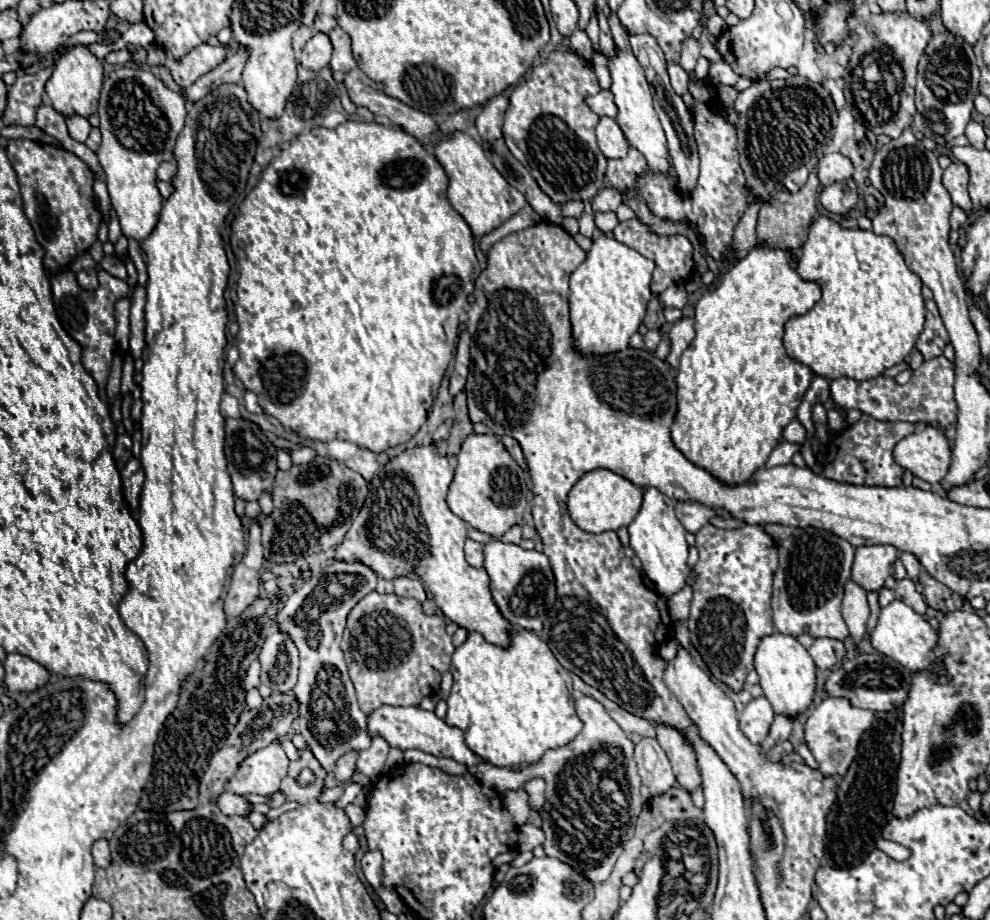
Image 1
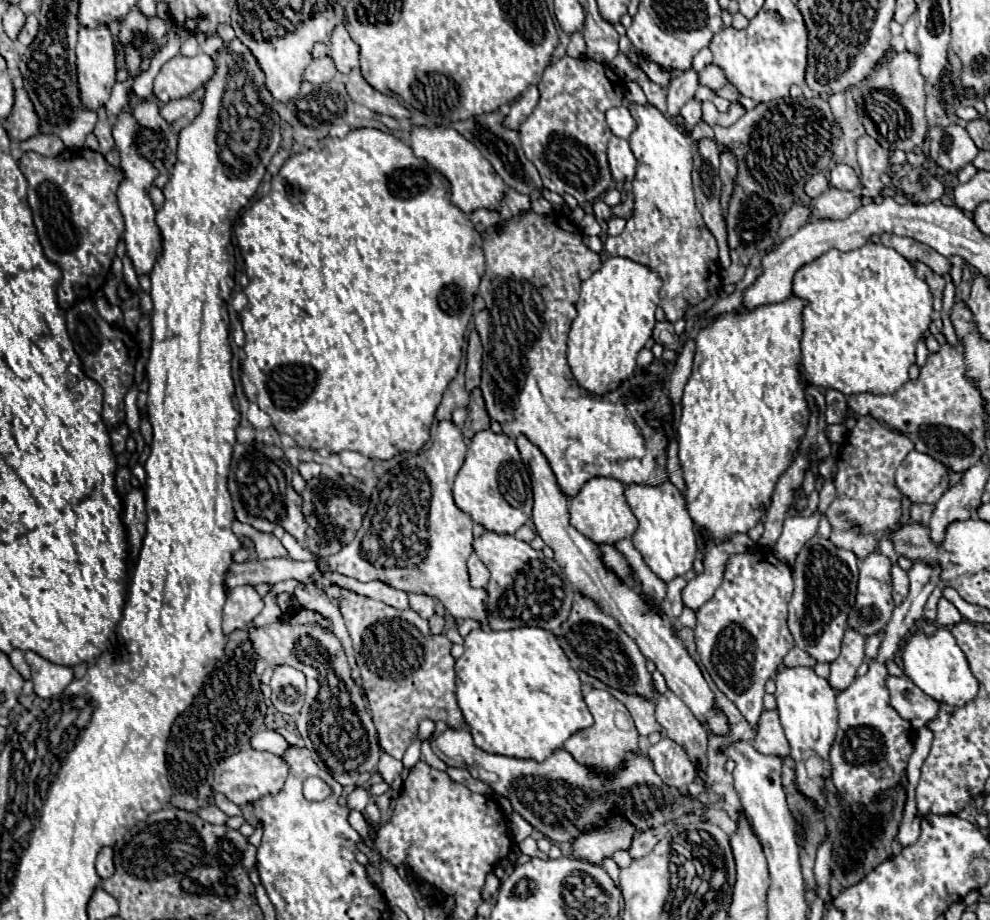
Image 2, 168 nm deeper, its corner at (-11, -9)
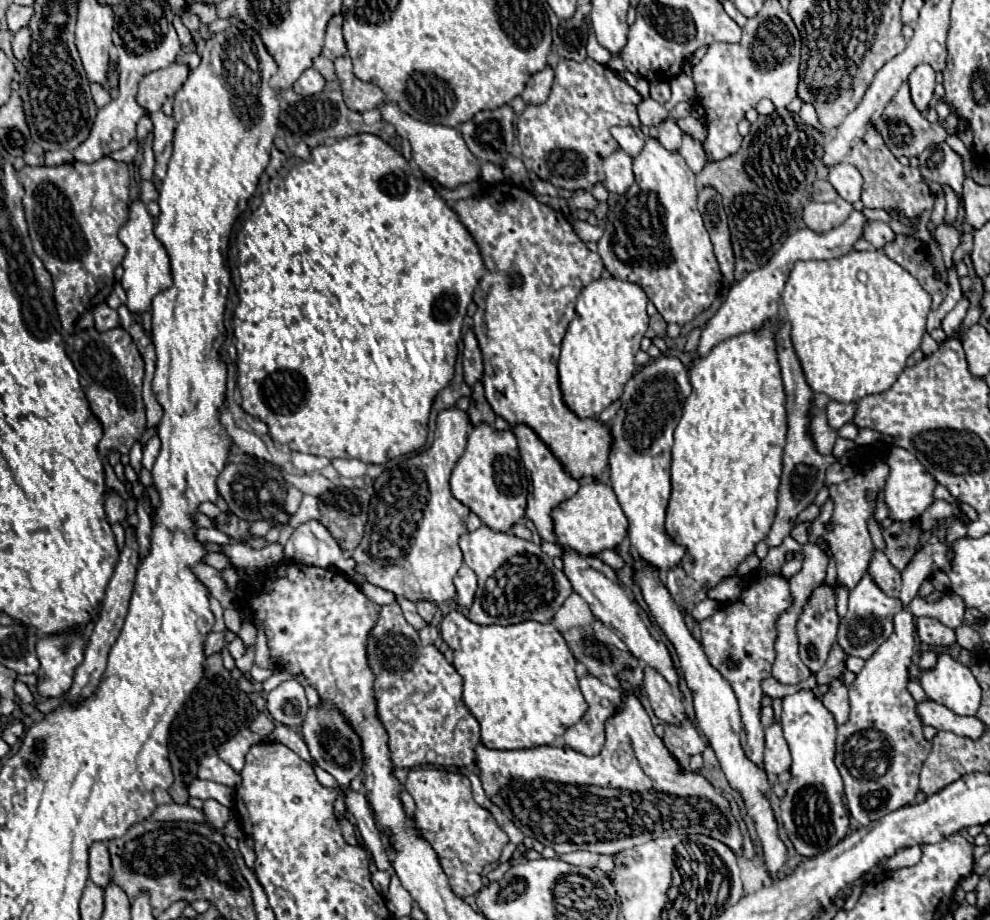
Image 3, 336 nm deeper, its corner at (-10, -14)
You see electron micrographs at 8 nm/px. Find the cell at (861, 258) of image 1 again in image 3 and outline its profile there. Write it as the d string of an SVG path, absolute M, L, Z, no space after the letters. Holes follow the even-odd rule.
M870 250L850 252L834 260L796 262L782 292L782 302L792 326L792 344L810 388L836 402L858 402L864 396L888 390L896 382L908 356L922 342L932 300L908 270L884 252Z

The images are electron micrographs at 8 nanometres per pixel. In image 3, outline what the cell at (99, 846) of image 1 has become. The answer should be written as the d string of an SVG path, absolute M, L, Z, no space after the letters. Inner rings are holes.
M94 842L90 848L90 880L100 886L106 888L110 882L110 854L106 844L102 842Z

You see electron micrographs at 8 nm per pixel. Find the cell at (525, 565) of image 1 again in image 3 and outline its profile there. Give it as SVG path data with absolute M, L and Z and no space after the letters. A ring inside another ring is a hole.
M480 526L474 532L466 532L460 538L464 562L478 576L478 590L474 604L468 610L468 618L480 626L510 626L516 622L552 622L566 598L572 594L572 586L562 570L552 564L538 544L516 538L514 534L494 532L488 526Z

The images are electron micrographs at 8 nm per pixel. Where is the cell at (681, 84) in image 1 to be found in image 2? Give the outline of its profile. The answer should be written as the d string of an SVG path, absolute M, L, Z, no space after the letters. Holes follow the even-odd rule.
M689 101L685 105L685 109L681 109L681 117L683 117L683 127L687 133L693 131L693 127L697 125L697 121L701 119L701 103L699 101Z

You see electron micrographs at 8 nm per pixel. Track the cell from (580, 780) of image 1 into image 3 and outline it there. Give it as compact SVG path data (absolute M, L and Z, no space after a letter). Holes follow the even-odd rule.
M584 676L580 680L580 690L590 708L578 724L566 730L564 742L566 746L584 756L596 756L604 748L604 728L608 718L616 714L616 706L620 706L622 692L602 684L594 676Z

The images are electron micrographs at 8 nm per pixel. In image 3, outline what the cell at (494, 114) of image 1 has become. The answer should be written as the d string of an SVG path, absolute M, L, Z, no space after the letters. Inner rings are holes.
M546 66L542 72L536 72L528 80L528 84L526 84L524 92L522 92L524 104L526 106L530 106L530 104L544 104L546 98L548 98L548 94L550 94L552 78L554 78L554 72L552 72L550 66Z

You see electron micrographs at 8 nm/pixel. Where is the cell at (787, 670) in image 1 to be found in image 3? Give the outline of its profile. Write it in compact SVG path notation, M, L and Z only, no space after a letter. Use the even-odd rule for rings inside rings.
M802 688L796 694L782 698L780 726L792 752L792 778L780 806L782 826L786 828L786 834L790 836L798 854L808 858L818 856L824 850L836 846L850 830L842 778L834 766L836 720L812 690Z

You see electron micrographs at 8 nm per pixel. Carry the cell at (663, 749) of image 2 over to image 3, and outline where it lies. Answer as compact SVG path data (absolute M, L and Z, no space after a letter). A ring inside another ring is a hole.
M686 720L680 726L666 726L664 730L664 744L676 758L680 770L690 770L690 756L702 754L706 748L700 732L692 726L690 720Z

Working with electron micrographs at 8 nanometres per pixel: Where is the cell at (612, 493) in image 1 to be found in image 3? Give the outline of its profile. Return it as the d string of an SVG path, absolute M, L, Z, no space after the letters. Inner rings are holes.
M600 482L582 484L572 498L554 508L552 518L558 540L580 554L598 554L606 548L616 548L628 536L628 518L624 516L614 490Z

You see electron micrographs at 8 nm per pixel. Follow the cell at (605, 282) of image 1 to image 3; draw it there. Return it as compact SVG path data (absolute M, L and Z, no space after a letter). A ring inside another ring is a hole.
M616 276L598 278L580 292L576 316L562 340L560 354L560 388L564 402L580 418L598 416L624 392L628 378L632 378L636 370L634 356L648 330L646 304L648 296L640 286Z

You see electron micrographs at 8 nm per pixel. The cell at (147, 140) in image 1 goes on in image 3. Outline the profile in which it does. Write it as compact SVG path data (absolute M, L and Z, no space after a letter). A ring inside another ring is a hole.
M140 198L132 200L130 206L128 206L128 220L126 224L120 228L118 236L120 240L124 242L126 246L126 256L124 256L124 262L122 262L122 268L124 268L124 276L122 276L122 288L126 290L128 294L128 300L126 300L126 306L130 312L146 312L150 310L150 302L152 298L166 290L170 284L172 284L172 276L170 276L170 260L168 260L168 254L162 246L162 242L154 236L154 220L152 216L148 214L144 202Z

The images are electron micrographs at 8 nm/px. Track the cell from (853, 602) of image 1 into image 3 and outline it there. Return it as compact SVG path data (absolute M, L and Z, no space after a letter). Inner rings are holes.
M844 672L830 680L828 692L824 694L822 702L834 714L836 724L842 724L842 722L848 720L850 706L848 706L848 686L844 684Z

